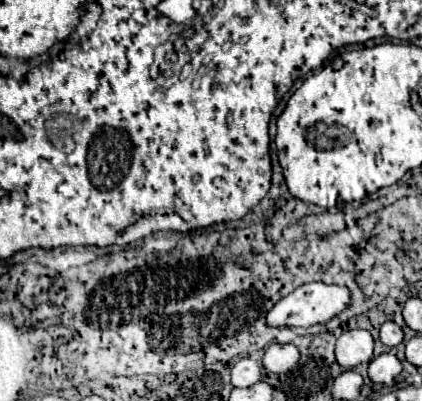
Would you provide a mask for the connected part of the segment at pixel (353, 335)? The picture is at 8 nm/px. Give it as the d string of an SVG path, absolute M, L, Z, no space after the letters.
M348 329L338 337L336 361L342 369L352 369L358 363L370 361L374 339L366 329Z

